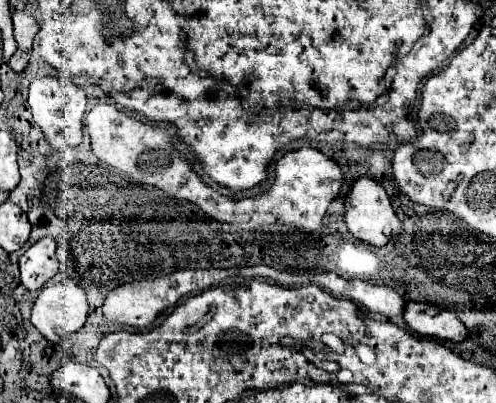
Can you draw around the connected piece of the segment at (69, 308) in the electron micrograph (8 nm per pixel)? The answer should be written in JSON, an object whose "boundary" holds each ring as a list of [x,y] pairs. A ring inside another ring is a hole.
{"boundary":[[[64,279],[62,283],[44,287],[32,307],[32,325],[40,331],[40,335],[50,343],[62,343],[72,333],[76,333],[88,319],[88,301],[84,289],[74,279]]]}

